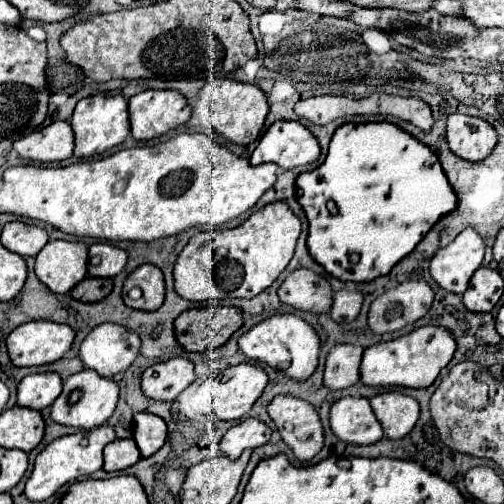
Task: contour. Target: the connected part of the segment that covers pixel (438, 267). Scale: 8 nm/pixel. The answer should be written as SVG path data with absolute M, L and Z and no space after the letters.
M468 227L432 257L430 275L442 289L464 293L470 277L480 269L482 261L484 241L472 227Z

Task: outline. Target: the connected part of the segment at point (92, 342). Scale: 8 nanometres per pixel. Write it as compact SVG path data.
M102 323L94 327L80 345L80 359L86 369L112 377L126 371L138 357L138 333L118 323Z

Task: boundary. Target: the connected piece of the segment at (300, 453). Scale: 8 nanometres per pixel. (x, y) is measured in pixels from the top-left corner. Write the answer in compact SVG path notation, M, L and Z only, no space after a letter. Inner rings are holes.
M276 395L268 405L268 413L284 443L292 447L300 461L310 461L322 449L324 429L310 403L292 395Z

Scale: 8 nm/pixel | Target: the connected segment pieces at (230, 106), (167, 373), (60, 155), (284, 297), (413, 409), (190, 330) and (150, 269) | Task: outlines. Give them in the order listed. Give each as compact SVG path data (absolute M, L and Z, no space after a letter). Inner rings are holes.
M212 79L200 93L200 103L208 105L212 109L212 117L207 119L211 121L211 126L216 133L224 135L228 141L238 143L238 145L248 145L254 143L256 137L260 135L260 129L266 121L268 115L268 99L266 93L250 83L242 83L236 79Z
M174 357L144 371L142 391L150 399L174 401L194 381L194 377L194 363L188 357Z
M54 121L52 125L14 141L14 149L22 159L34 163L64 161L72 157L74 131L70 121Z
M296 269L292 271L278 289L278 297L282 303L310 313L328 313L332 307L332 289L330 283L310 271Z
M390 391L370 399L370 405L384 427L384 435L388 439L402 439L408 435L418 421L420 407L414 397Z
M200 307L178 315L176 339L186 351L208 351L222 347L242 327L238 307Z
M140 265L124 281L124 303L132 309L156 311L164 303L164 293L166 293L164 275L156 265ZM132 287L142 287L144 291L144 295L138 301L132 301L128 297L128 291Z

